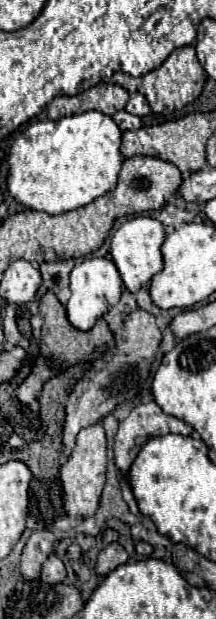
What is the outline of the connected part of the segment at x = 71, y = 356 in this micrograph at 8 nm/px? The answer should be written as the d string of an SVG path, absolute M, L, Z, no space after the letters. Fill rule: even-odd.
M50 290L40 300L40 314L44 318L42 340L40 340L40 352L44 358L58 358L60 362L66 362L66 364L90 362L114 346L114 336L102 318L88 332L82 332L82 330L76 330L74 326L70 326L70 322L66 320L66 308L58 302L54 292L50 292Z

